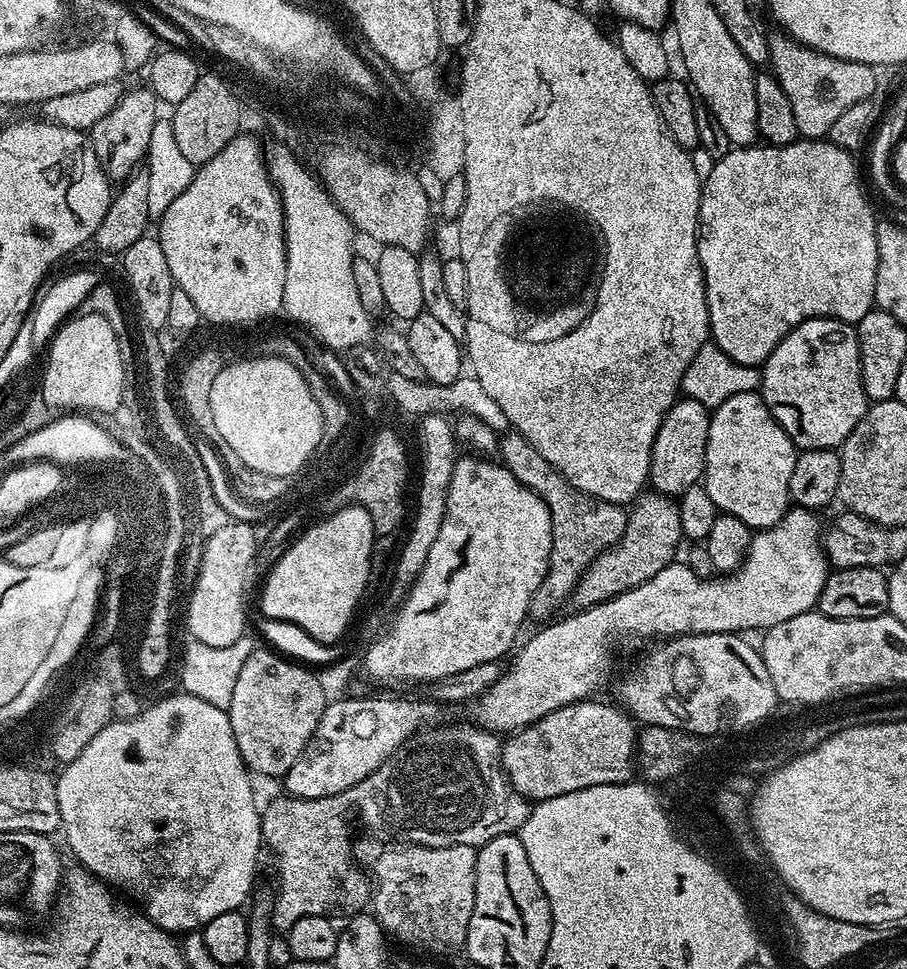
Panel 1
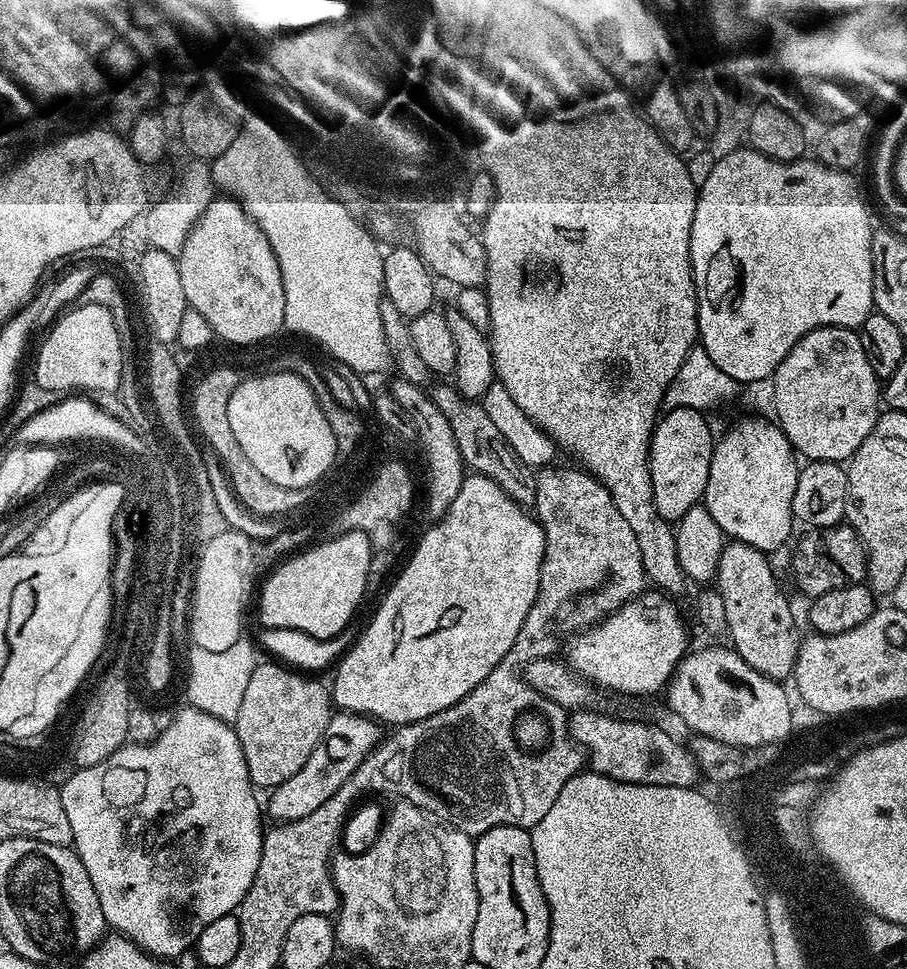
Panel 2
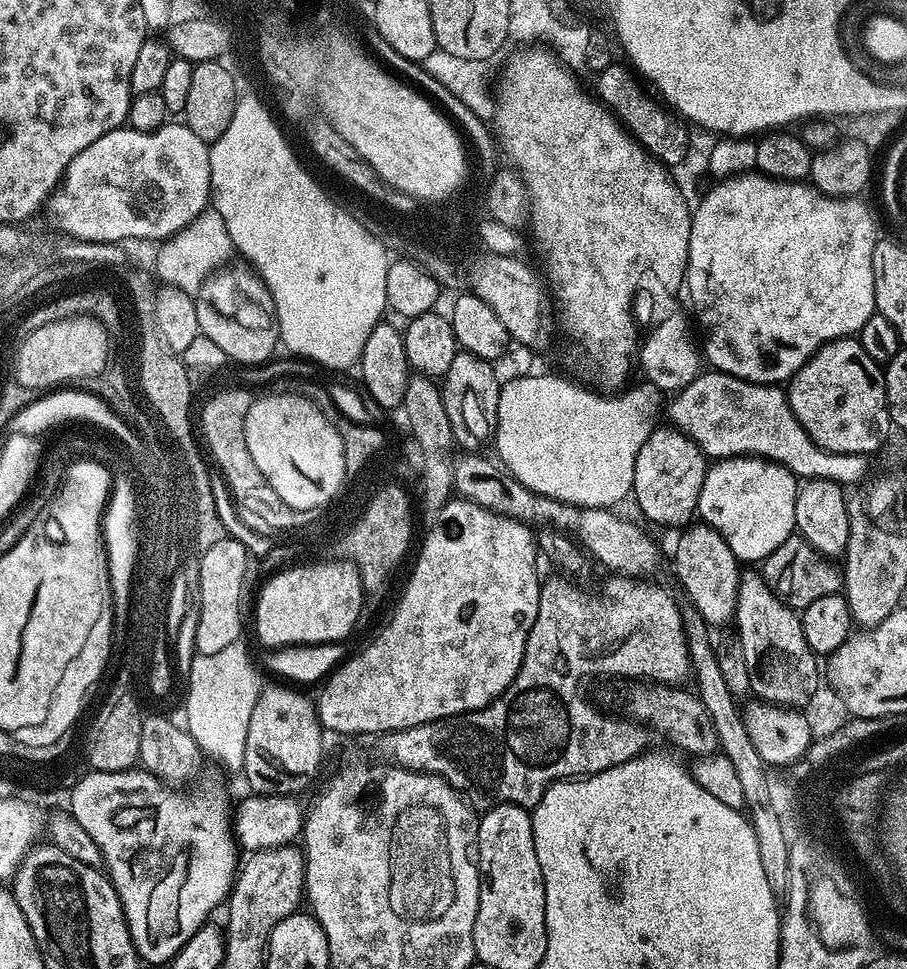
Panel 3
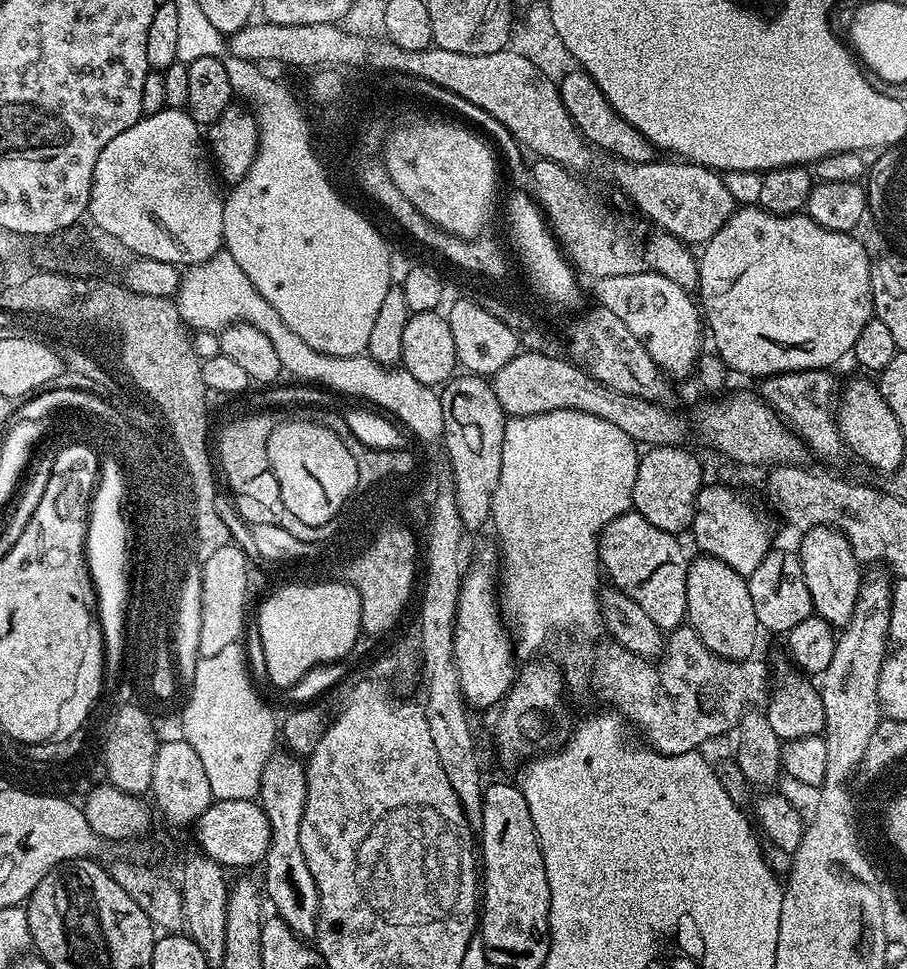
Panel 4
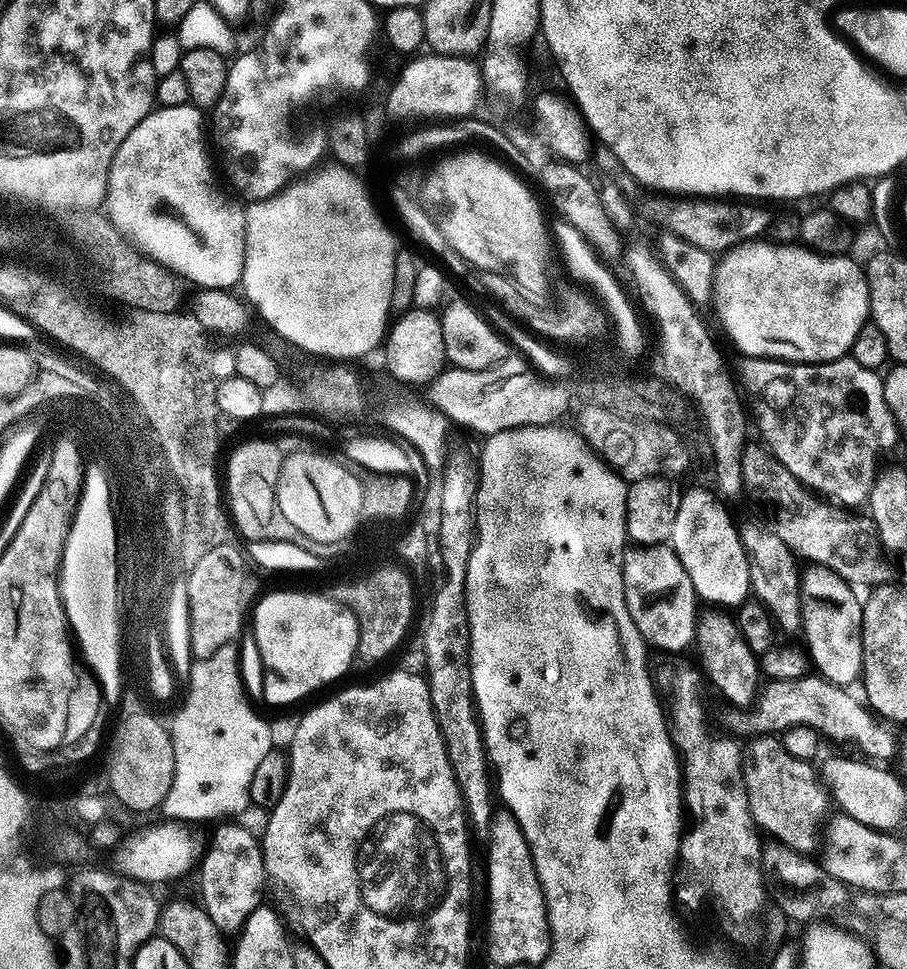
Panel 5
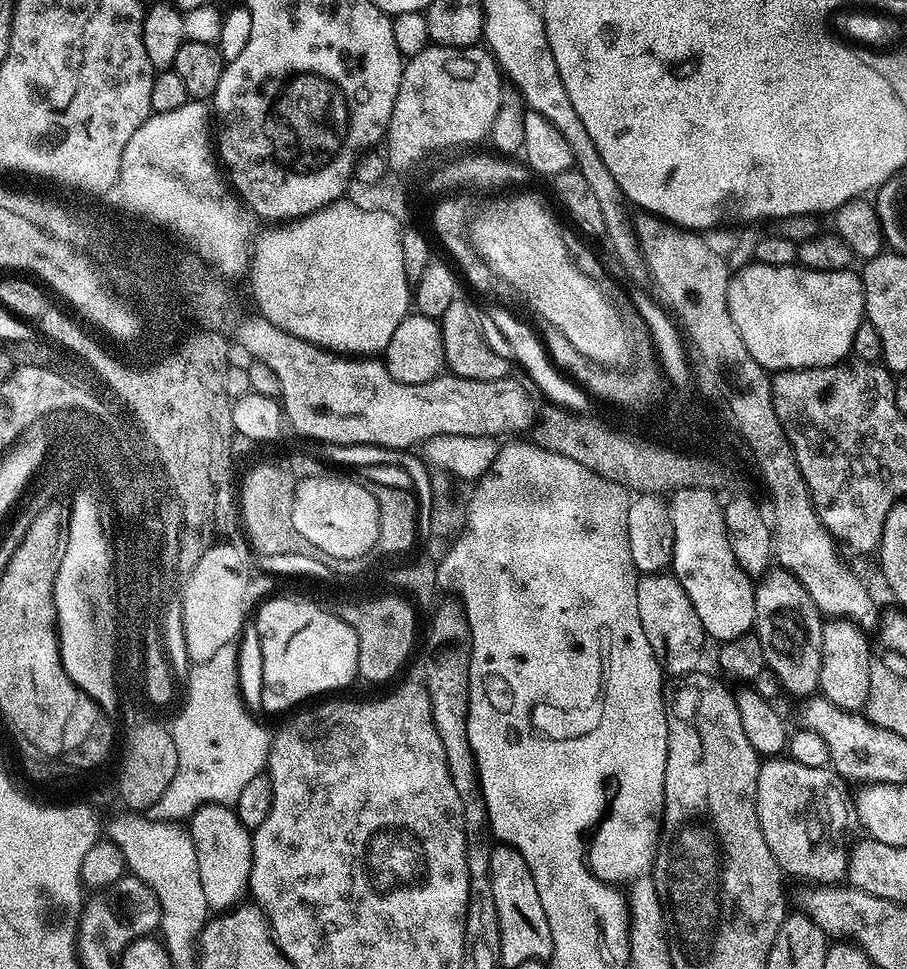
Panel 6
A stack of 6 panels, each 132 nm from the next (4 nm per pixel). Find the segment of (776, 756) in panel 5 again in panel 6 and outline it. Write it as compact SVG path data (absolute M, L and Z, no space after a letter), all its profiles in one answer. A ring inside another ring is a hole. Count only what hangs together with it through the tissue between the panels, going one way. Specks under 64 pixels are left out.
M782 756L765 759L761 765L758 776L758 790L756 791L756 809L758 810L759 824L762 826L763 838L774 854L775 861L787 877L796 880L809 880L807 883L812 886L836 886L848 875L848 859L850 857L850 843L848 844L848 808L850 812L850 796L848 800L849 785L833 772L831 767L815 768L814 766L802 766L796 760Z

